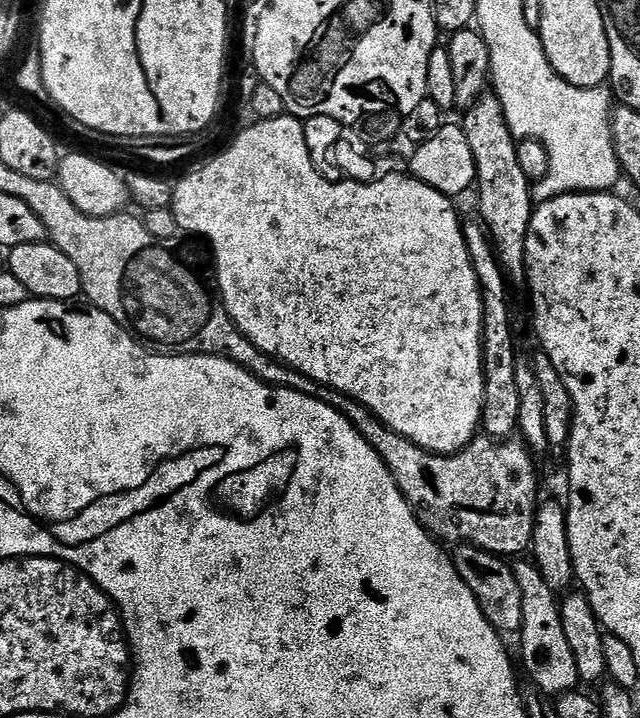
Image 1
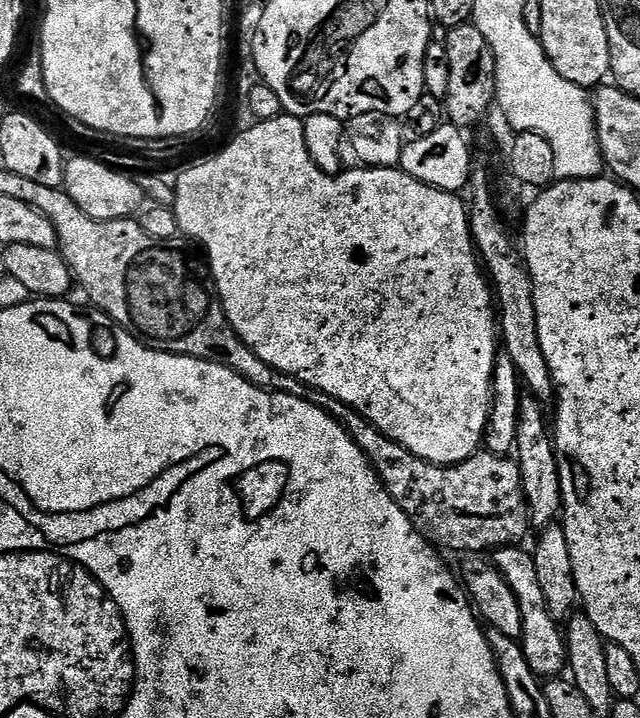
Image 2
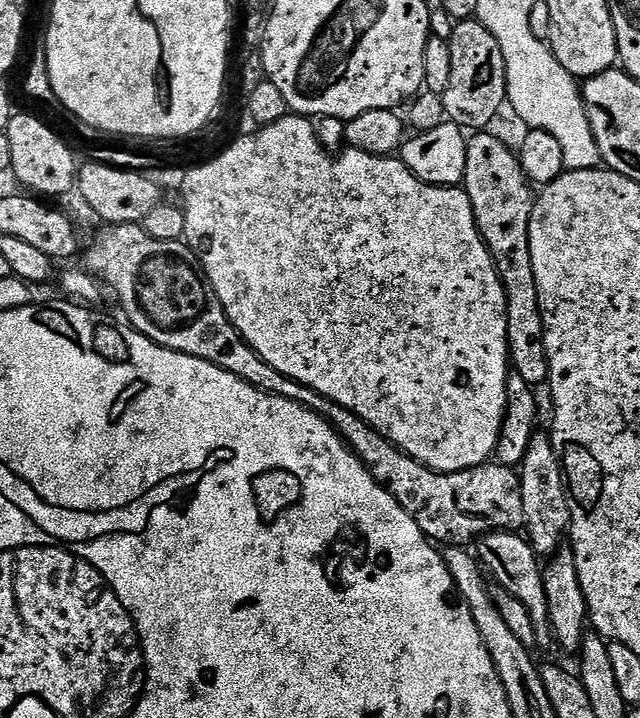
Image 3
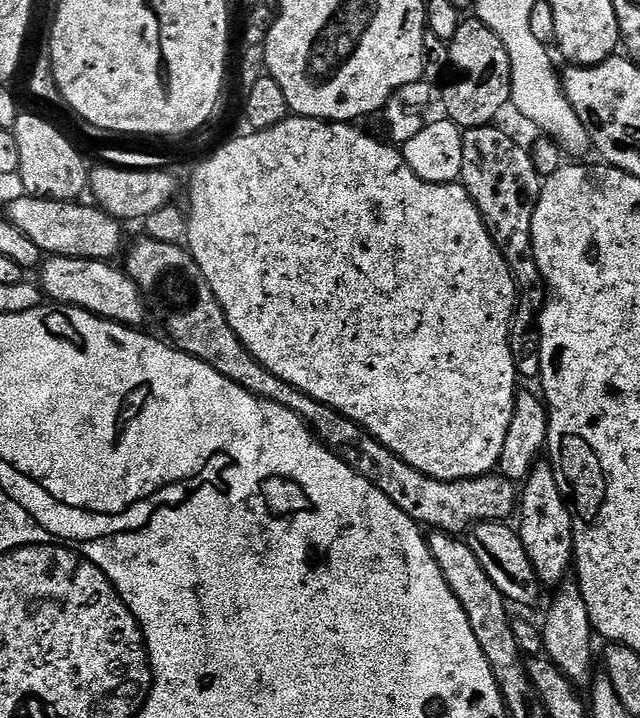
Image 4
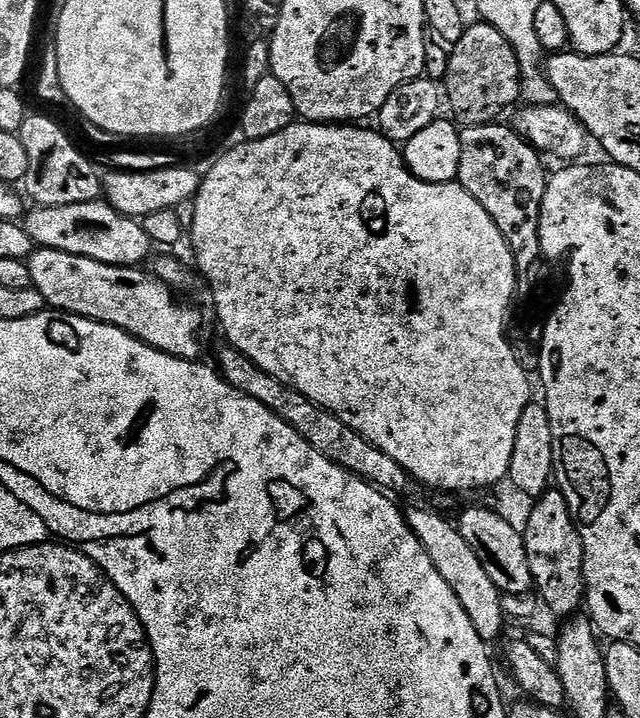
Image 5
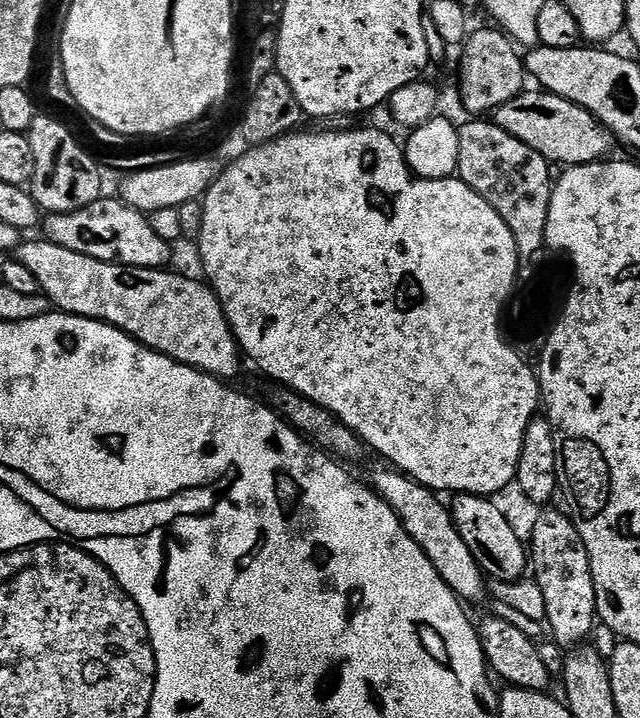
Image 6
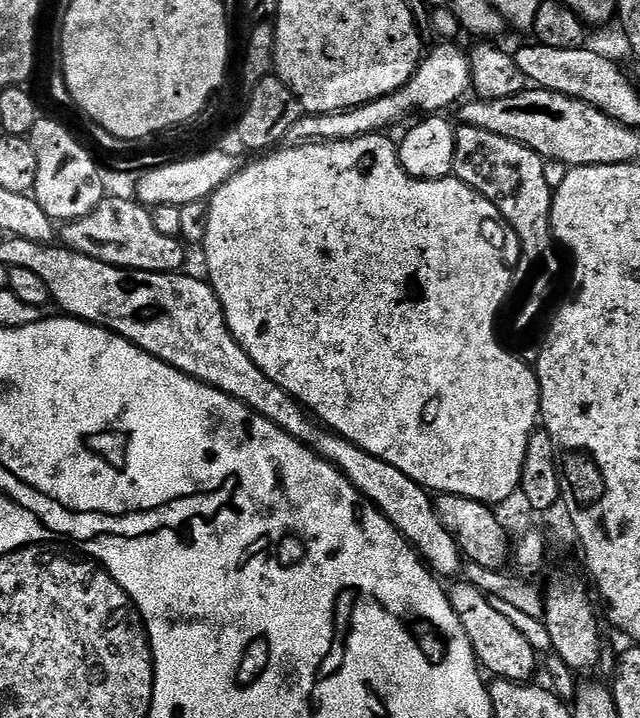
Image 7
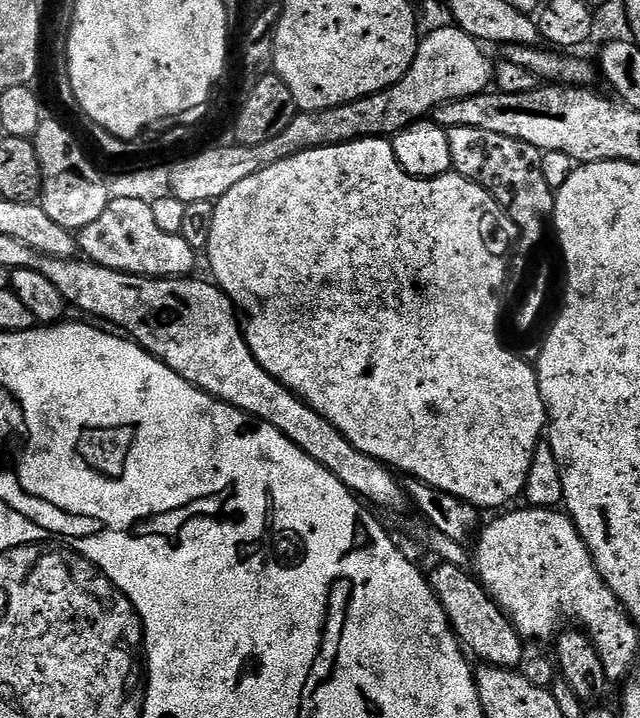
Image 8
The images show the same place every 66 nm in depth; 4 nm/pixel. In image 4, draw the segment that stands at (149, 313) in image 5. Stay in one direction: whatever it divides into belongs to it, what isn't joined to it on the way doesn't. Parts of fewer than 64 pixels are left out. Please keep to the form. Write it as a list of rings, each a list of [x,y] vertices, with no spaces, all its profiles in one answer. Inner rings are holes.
[[[48,256],[39,269],[38,283],[47,299],[56,306],[81,308],[114,320],[117,324],[140,326],[146,313],[145,297],[140,295],[138,286],[127,271],[111,268],[111,263],[102,260],[83,260],[69,256]]]

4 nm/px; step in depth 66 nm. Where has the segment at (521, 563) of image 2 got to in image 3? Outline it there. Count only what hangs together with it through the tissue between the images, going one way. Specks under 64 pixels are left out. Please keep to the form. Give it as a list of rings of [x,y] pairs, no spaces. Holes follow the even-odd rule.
[[[492,532],[489,536],[480,537],[474,552],[486,569],[487,575],[493,581],[496,579],[495,583],[506,589],[518,602],[522,602],[522,606],[526,606],[526,611],[530,613],[530,618],[534,622],[536,648],[542,650],[542,648],[553,647],[554,637],[548,621],[542,560],[529,546],[527,539],[516,532]]]

